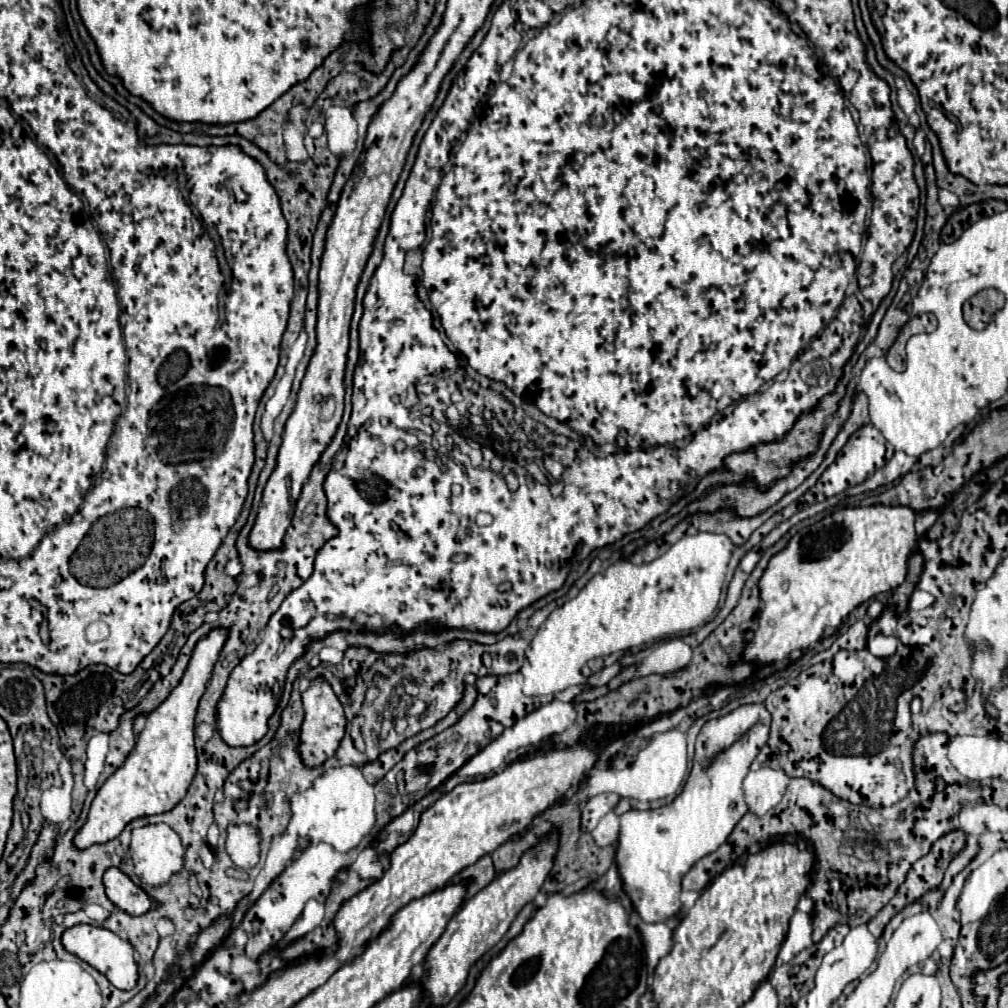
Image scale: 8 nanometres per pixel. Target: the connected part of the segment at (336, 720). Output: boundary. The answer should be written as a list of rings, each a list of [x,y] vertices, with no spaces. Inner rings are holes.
[[[323,678],[313,680],[311,686],[303,692],[303,706],[305,706],[305,722],[301,728],[301,748],[297,752],[301,752],[301,760],[305,760],[307,768],[317,768],[327,758],[333,756],[333,752],[337,750],[343,738],[343,732],[345,732],[343,706]]]

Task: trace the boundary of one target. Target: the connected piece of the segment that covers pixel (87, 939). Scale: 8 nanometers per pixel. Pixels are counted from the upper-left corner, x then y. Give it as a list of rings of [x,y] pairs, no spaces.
[[[77,924],[73,928],[67,928],[63,932],[63,946],[79,956],[81,960],[85,960],[89,966],[93,966],[95,970],[99,970],[101,974],[107,976],[107,980],[119,988],[119,990],[131,990],[137,984],[139,972],[137,972],[137,960],[135,960],[135,948],[133,944],[129,944],[129,940],[121,938],[119,934],[107,930],[107,928],[99,928],[99,926],[89,926],[89,924]]]

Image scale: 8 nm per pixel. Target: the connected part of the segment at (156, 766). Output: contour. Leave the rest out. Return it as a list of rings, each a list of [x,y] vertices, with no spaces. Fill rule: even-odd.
[[[211,630],[207,638],[197,642],[191,662],[179,686],[169,694],[169,698],[159,708],[155,708],[147,716],[145,728],[137,736],[133,752],[127,756],[125,764],[115,774],[111,774],[99,788],[91,804],[87,822],[75,836],[77,848],[89,848],[93,844],[109,842],[117,838],[123,832],[123,828],[133,820],[169,812],[185,796],[197,770],[197,752],[193,744],[195,736],[193,720],[197,704],[211,678],[213,664],[217,662],[225,638],[227,638],[225,630]]]

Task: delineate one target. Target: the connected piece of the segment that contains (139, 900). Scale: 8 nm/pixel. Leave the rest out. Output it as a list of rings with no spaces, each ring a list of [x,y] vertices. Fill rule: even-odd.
[[[109,868],[103,876],[103,884],[109,900],[131,916],[141,916],[153,908],[153,898],[119,868]]]

